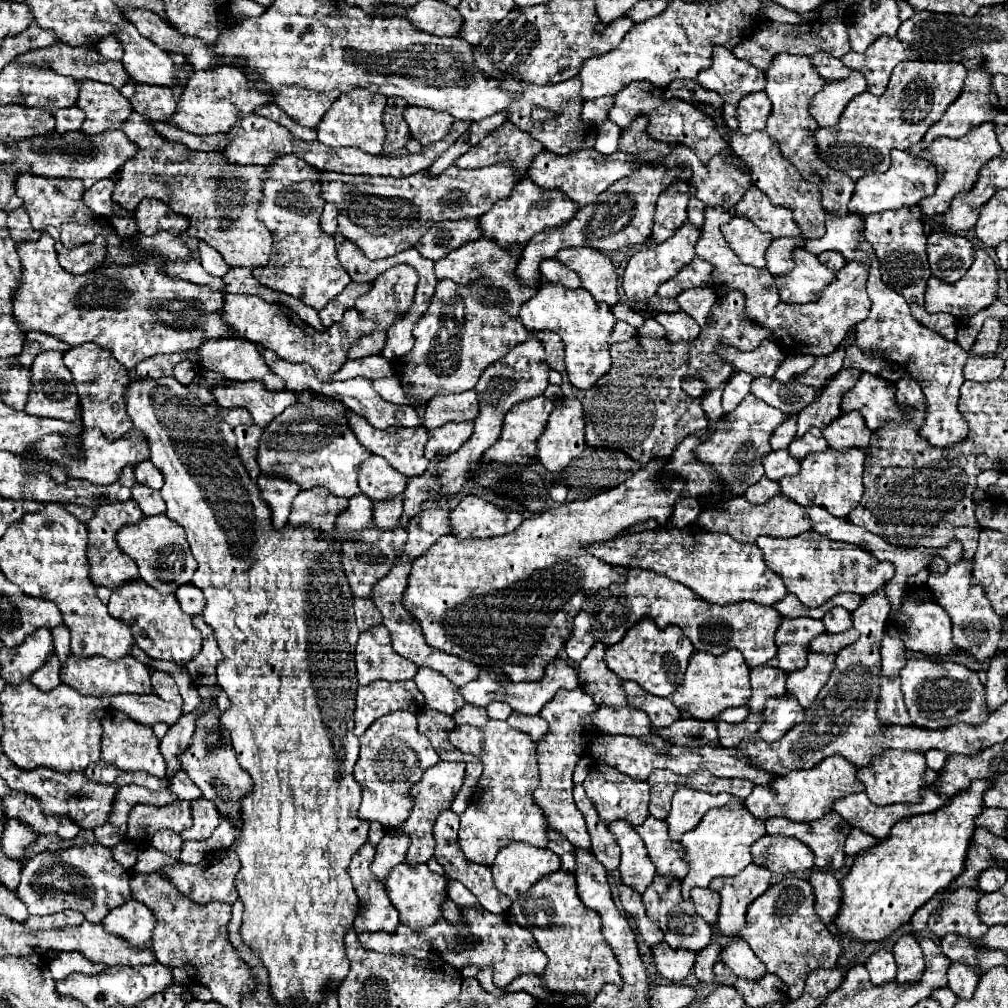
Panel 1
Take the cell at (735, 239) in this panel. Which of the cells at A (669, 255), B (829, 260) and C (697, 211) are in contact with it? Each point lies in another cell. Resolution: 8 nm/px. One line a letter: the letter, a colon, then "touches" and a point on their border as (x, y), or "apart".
A: apart
B: apart
C: apart

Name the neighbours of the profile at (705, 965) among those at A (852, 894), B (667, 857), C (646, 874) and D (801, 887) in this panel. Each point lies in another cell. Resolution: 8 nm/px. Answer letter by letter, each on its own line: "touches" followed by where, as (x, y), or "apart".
A: apart
B: apart
C: apart
D: apart

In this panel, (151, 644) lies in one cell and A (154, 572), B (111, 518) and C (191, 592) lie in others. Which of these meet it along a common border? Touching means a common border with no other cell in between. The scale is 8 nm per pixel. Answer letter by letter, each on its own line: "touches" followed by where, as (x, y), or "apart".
A: touches (154, 587)
B: touches (125, 581)
C: touches (179, 606)

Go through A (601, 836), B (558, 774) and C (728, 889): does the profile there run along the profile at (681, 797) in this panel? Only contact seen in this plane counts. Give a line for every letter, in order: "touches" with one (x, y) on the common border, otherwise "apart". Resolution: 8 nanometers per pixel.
A: apart
B: apart
C: apart

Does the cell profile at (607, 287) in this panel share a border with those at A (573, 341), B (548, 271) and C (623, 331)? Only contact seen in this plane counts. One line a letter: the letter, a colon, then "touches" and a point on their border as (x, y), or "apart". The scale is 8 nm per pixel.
A: touches (594, 298)
B: touches (570, 269)
C: apart

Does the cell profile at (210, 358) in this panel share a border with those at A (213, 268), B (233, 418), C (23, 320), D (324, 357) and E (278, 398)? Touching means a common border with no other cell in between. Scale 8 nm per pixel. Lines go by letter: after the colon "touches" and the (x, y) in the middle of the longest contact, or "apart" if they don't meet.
A: apart
B: apart
C: touches (218, 338)
D: touches (251, 341)
E: touches (261, 382)

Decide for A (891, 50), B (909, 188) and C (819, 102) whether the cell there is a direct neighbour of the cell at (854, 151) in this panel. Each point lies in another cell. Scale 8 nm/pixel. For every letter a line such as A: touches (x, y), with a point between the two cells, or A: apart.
A: touches (889, 77)
B: touches (889, 164)
C: touches (843, 111)

